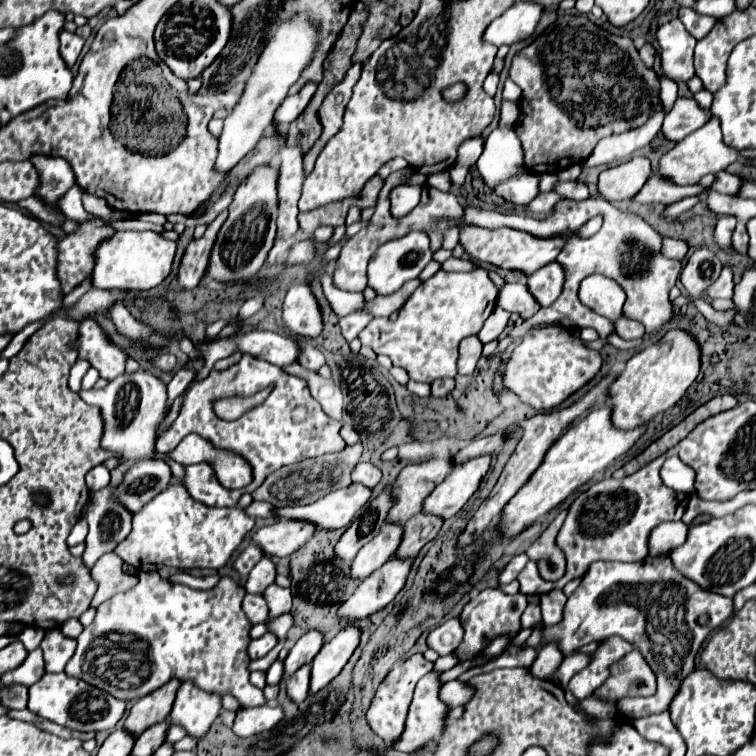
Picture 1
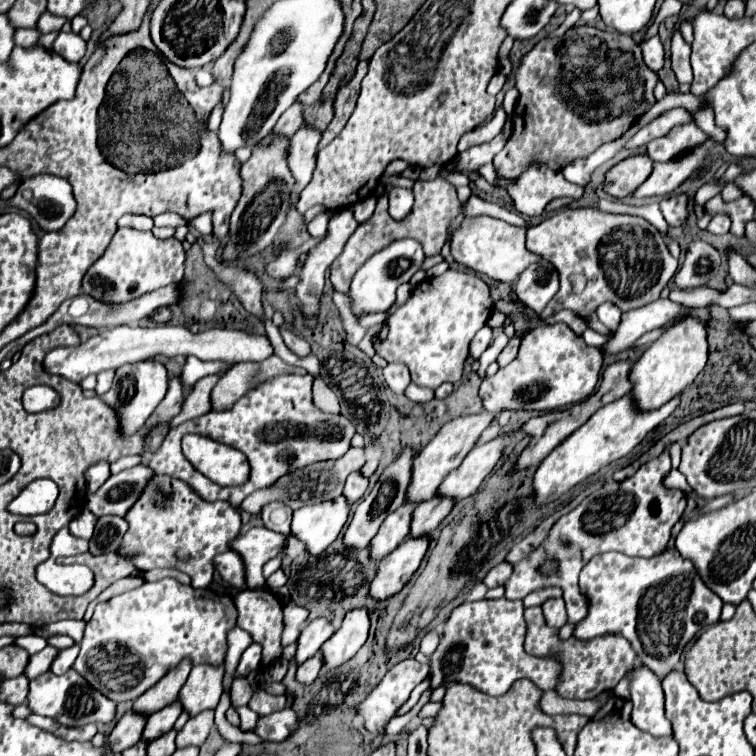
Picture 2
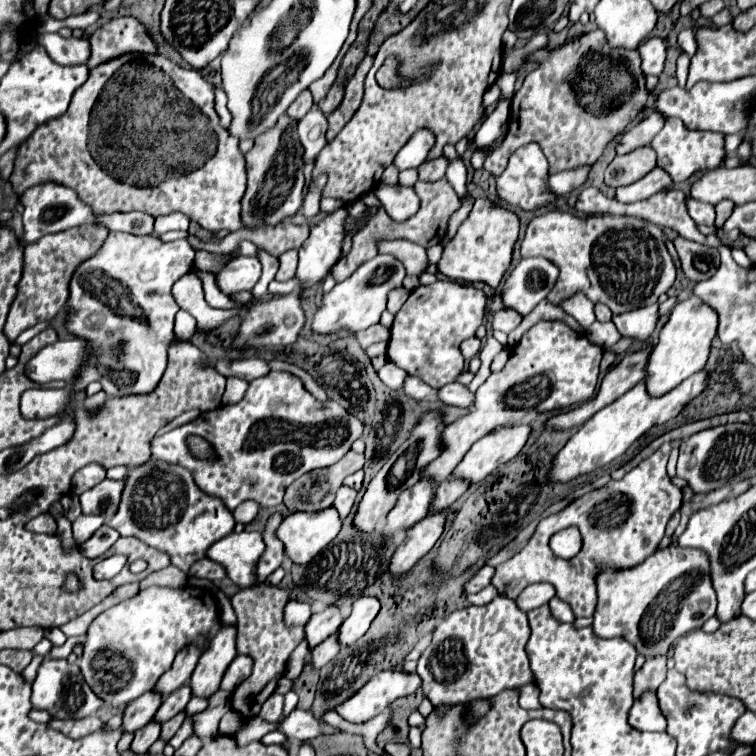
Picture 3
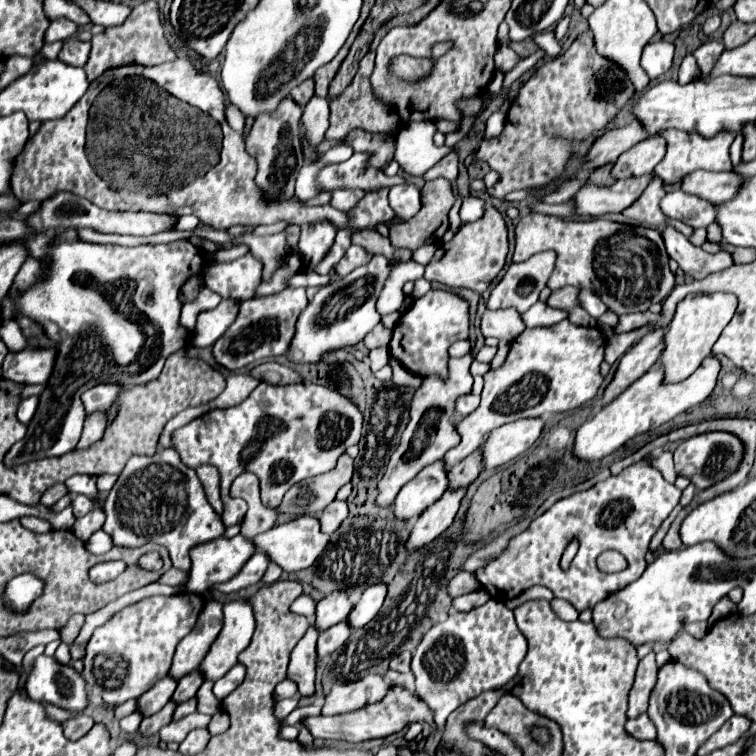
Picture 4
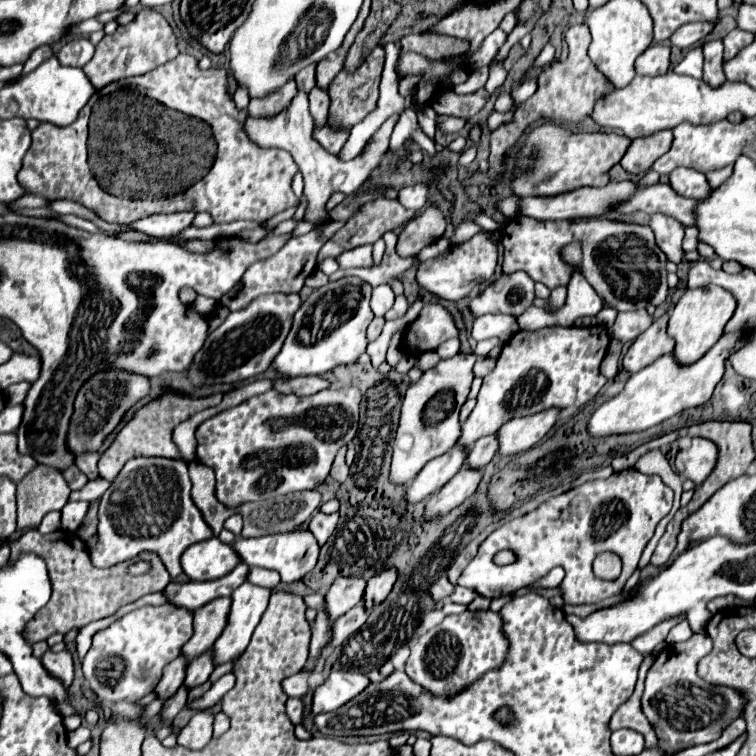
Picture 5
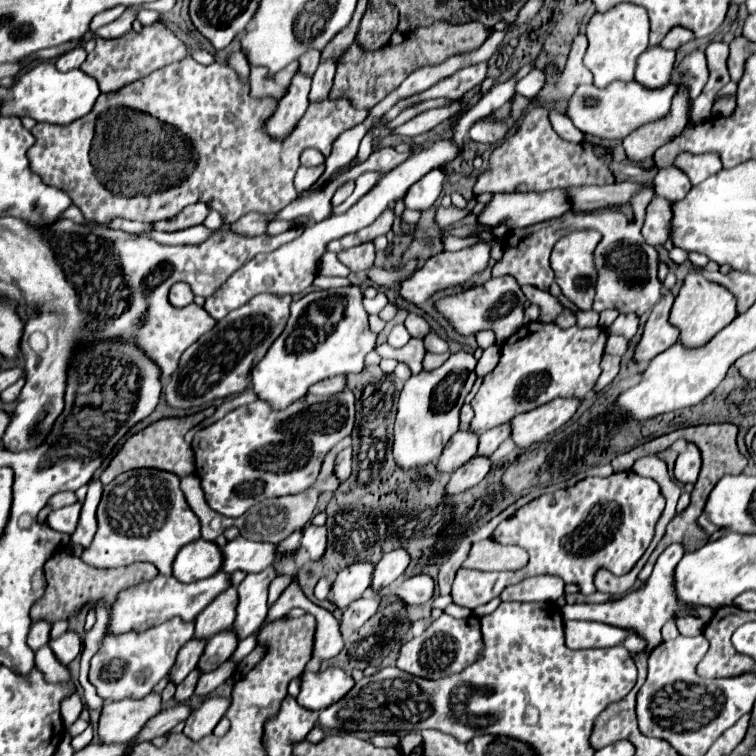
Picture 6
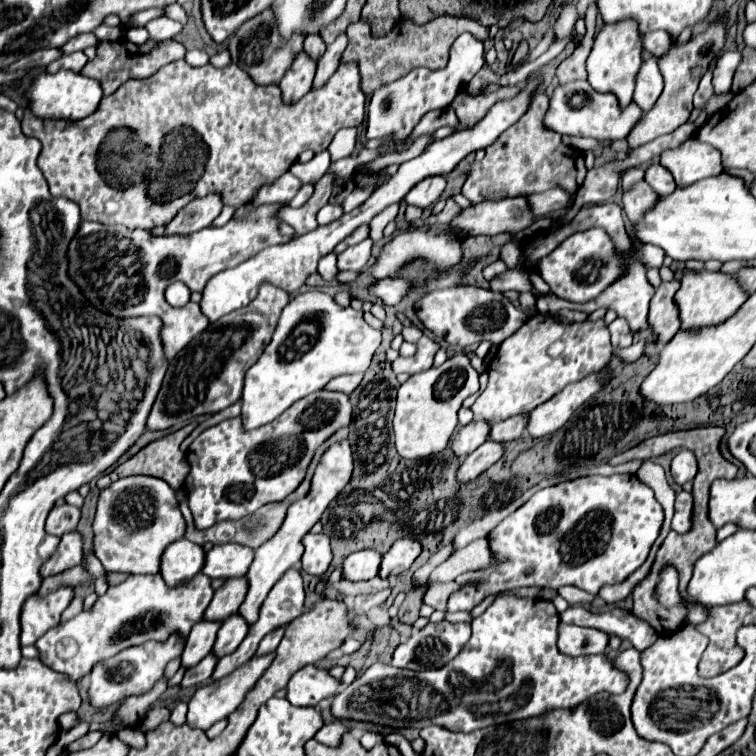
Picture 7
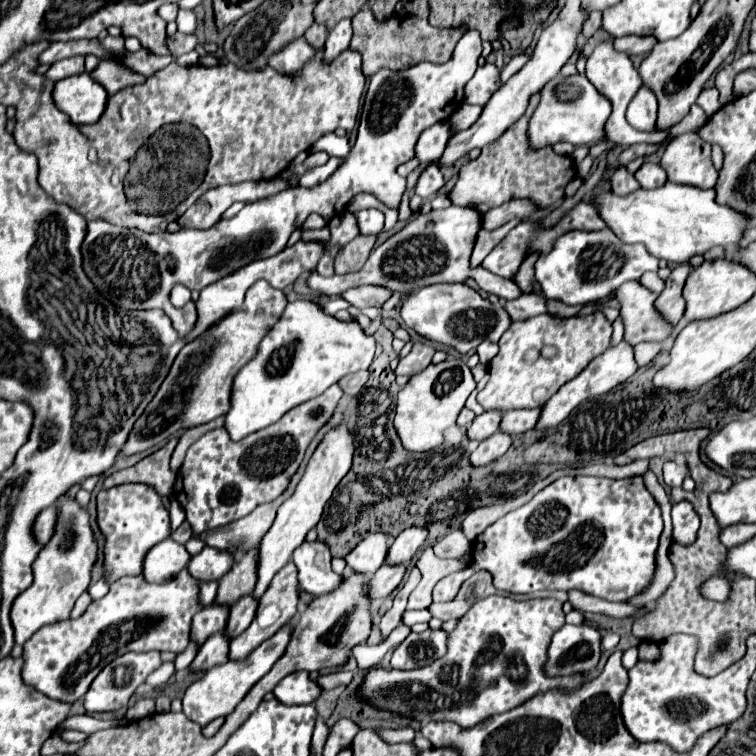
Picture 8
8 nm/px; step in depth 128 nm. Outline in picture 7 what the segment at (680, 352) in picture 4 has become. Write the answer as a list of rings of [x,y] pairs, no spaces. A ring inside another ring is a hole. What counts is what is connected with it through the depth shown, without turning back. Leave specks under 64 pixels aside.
[[[702,270],[702,272],[684,274],[680,282],[680,290],[676,292],[674,300],[680,310],[682,328],[698,330],[698,328],[710,328],[726,322],[730,316],[738,312],[738,308],[748,300],[748,296],[742,292],[740,284],[730,274]]]

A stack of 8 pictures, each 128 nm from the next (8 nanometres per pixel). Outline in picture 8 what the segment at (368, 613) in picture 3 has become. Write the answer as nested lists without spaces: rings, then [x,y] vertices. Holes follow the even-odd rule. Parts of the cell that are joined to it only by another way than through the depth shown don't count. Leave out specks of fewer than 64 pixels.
[[[426,528],[404,530],[388,550],[386,564],[408,564],[426,540]]]

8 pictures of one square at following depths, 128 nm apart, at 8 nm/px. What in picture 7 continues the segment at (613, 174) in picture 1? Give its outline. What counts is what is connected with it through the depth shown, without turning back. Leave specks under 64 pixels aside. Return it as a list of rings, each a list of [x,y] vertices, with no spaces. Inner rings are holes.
[[[718,22],[710,30],[706,30],[704,34],[692,36],[684,46],[670,48],[670,52],[666,52],[660,58],[660,70],[662,70],[662,76],[664,76],[664,92],[660,94],[660,98],[654,104],[654,108],[646,116],[642,116],[640,122],[628,134],[626,140],[628,140],[628,146],[632,150],[634,148],[640,148],[642,144],[652,142],[658,136],[664,136],[664,134],[674,132],[678,126],[682,126],[690,118],[690,112],[692,112],[692,96],[694,96],[694,92],[698,88],[698,82],[704,76],[706,68],[722,52],[722,48],[724,48],[724,36],[726,36],[724,26]]]

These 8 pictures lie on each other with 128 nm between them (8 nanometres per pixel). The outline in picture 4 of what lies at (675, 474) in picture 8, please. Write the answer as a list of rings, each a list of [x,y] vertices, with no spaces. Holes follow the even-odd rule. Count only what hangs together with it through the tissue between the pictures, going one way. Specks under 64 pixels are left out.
[[[706,432],[692,436],[684,440],[676,450],[674,450],[674,462],[676,462],[676,472],[680,476],[686,476],[696,490],[706,490],[708,486],[724,480],[732,472],[738,470],[738,466],[744,460],[744,442],[732,436],[730,432]]]

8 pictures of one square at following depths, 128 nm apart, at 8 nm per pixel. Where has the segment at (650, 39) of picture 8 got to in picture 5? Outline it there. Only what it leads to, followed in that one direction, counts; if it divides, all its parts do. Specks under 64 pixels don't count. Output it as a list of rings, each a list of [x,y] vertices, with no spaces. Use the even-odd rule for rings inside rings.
[[[694,22],[694,24],[684,24],[680,26],[674,34],[672,34],[672,44],[674,46],[680,46],[680,48],[686,48],[686,46],[692,46],[694,42],[702,40],[704,36],[708,36],[712,32],[714,24],[708,24],[708,22]]]

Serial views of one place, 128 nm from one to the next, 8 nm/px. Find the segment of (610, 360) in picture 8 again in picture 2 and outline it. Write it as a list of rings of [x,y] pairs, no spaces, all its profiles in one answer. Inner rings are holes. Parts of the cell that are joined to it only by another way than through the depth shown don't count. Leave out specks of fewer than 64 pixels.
[[[494,438],[486,444],[478,444],[476,448],[472,448],[464,462],[448,478],[444,478],[436,494],[448,496],[454,502],[472,496],[500,460],[504,444],[506,444],[504,438]]]

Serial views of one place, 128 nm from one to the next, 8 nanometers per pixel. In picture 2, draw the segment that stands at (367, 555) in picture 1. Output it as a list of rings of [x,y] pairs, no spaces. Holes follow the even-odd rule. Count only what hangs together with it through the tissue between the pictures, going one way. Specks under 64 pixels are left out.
[[[402,504],[398,510],[394,510],[384,524],[380,526],[378,534],[370,542],[370,560],[382,560],[392,550],[396,550],[410,534],[410,520],[412,520],[412,504]]]

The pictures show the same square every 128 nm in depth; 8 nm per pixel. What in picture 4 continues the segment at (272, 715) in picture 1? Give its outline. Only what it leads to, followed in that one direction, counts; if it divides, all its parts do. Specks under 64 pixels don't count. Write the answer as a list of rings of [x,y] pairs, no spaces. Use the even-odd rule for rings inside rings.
[[[394,686],[382,702],[370,704],[362,710],[344,714],[344,716],[316,716],[316,718],[304,718],[300,726],[308,728],[310,734],[314,738],[326,738],[326,740],[344,740],[344,742],[362,742],[362,740],[370,740],[370,738],[380,738],[380,736],[390,736],[394,732],[400,732],[404,726],[412,724],[412,722],[430,722],[432,720],[432,712],[430,708],[416,698],[408,688],[404,686]]]

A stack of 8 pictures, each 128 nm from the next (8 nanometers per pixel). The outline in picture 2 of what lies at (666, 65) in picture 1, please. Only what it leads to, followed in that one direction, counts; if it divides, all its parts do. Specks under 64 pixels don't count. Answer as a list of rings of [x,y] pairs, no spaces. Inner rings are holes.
[[[680,32],[672,34],[672,70],[678,78],[678,82],[690,82],[692,80],[692,66],[690,66],[690,44],[682,40]]]

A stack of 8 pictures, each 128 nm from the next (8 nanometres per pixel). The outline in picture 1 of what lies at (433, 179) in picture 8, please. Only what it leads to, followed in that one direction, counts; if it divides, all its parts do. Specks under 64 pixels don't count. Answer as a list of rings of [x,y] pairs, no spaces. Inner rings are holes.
[[[400,184],[390,192],[390,214],[394,218],[406,216],[420,202],[420,184]]]

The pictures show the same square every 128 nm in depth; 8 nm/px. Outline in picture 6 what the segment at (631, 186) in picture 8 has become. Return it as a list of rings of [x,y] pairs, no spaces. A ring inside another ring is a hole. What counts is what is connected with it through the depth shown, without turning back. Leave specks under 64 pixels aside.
[[[656,196],[646,210],[646,222],[642,226],[642,234],[648,244],[662,246],[668,242],[668,220],[672,220],[672,204],[660,196]]]

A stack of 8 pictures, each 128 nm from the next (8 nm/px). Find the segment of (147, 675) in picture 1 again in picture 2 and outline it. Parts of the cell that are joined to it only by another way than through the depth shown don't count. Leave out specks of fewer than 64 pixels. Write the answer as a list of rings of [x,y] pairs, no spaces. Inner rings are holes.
[[[164,578],[158,582],[144,582],[140,588],[126,594],[114,596],[112,600],[100,602],[94,616],[88,620],[84,638],[80,642],[80,654],[74,662],[74,670],[84,676],[98,692],[114,702],[136,700],[148,688],[152,688],[166,672],[176,668],[184,658],[196,664],[222,666],[228,650],[228,630],[236,626],[236,606],[234,598],[226,592],[214,592],[212,588],[196,590],[190,584],[180,584],[174,578]],[[264,690],[260,692],[254,692],[250,702],[248,702],[248,708],[254,710],[256,714],[260,716],[266,716],[266,714],[272,714],[272,712],[278,712],[286,706],[286,696],[272,696]]]

